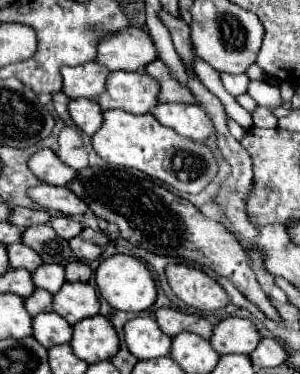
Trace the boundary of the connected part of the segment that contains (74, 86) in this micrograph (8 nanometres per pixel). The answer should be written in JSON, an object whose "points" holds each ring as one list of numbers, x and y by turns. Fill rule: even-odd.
{"points":[[86,62,82,66,62,66,62,92,68,98,98,98,106,88,108,68,98,62]]}

